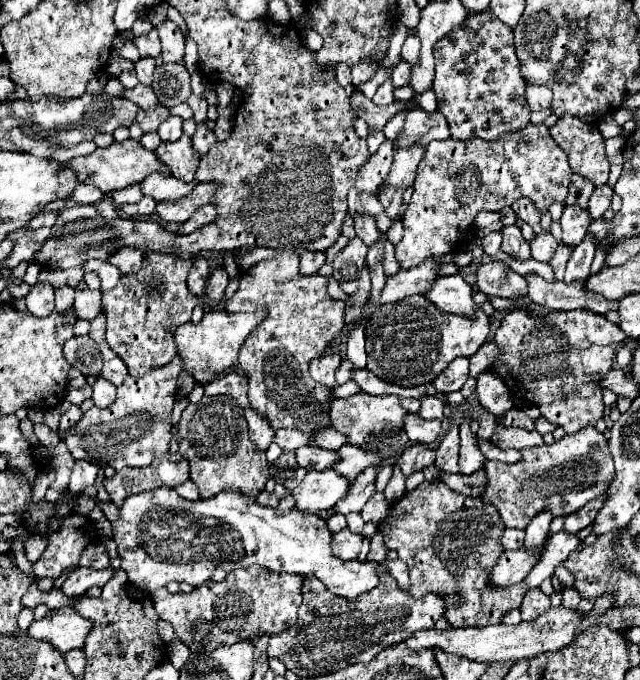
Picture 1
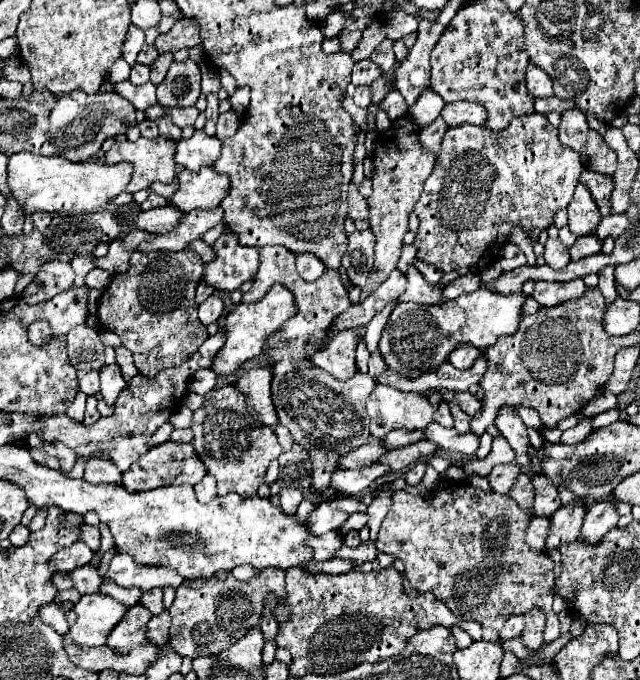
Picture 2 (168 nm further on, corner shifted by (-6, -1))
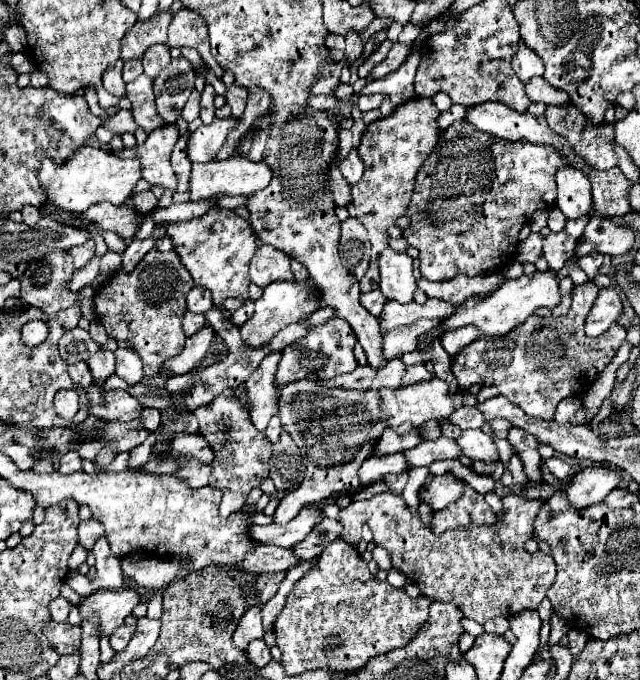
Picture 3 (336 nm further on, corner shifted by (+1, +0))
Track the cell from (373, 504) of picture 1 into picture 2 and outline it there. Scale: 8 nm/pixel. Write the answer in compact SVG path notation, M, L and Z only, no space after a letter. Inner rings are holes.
M353 514L353 516L349 516L349 520L341 528L337 528L337 532L347 534L349 530L361 530L367 524L367 520L369 520L367 514Z

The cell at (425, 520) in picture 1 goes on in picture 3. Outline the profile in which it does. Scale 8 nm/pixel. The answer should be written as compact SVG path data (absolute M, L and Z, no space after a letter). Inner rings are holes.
M380 493L372 499L364 501L364 519L370 525L374 533L374 543L388 551L394 569L402 571L406 577L414 579L412 583L420 587L422 595L426 595L430 601L446 601L454 603L464 611L468 619L478 621L480 625L490 621L492 617L504 615L516 615L522 609L536 609L540 601L546 597L546 591L556 579L556 563L550 555L536 551L526 553L524 543L532 537L534 531L534 519L540 513L544 499L528 499L522 495L508 495L504 501L504 515L498 515L498 523L490 527L476 527L474 531L454 529L444 535L434 535L430 527L422 525L418 515L412 515L406 507L402 495L392 493Z

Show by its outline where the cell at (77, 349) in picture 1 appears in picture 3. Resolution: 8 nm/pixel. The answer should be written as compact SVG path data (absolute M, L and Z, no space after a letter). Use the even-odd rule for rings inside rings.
M74 327L60 337L58 351L62 359L66 359L68 363L76 363L76 361L88 361L96 351L100 351L100 347L90 339L88 331Z

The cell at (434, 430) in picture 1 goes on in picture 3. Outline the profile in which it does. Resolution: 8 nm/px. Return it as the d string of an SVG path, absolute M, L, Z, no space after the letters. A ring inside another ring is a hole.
M468 429L462 433L456 443L462 447L464 455L470 457L472 461L484 461L484 463L496 463L500 461L498 447L490 435L486 435L480 429Z

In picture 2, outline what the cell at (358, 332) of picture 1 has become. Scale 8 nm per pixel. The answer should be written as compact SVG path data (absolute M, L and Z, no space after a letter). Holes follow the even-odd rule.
M395 302L391 304L391 306L385 306L379 314L375 314L373 318L371 318L371 322L365 326L365 332L361 334L361 342L367 346L367 350L369 352L375 352L377 350L377 342L379 342L379 338L381 338L381 330L383 330L383 326L385 326L385 322L387 322L387 318L389 318L389 314L391 314L391 310L395 308Z

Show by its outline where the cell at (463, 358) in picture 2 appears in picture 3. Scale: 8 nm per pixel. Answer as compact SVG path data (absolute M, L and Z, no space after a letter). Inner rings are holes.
M466 325L464 329L454 329L452 333L444 333L440 339L442 339L442 345L444 345L446 353L450 357L456 357L460 353L460 349L464 349L476 337L480 337L480 333L476 333L476 329L472 329L470 325Z

